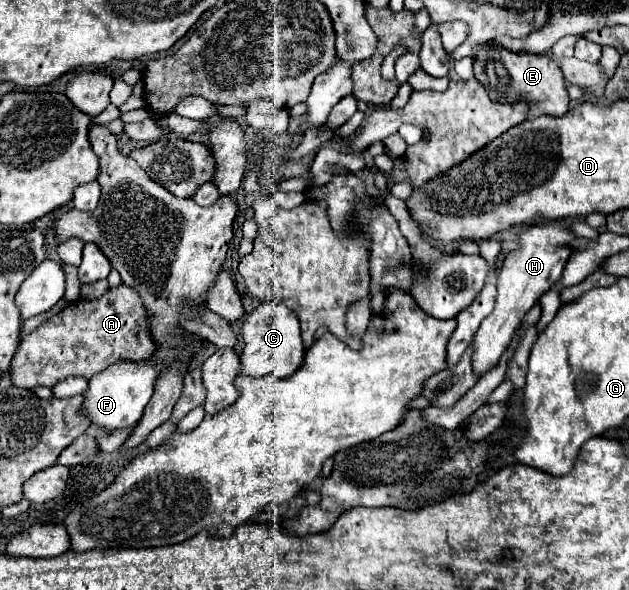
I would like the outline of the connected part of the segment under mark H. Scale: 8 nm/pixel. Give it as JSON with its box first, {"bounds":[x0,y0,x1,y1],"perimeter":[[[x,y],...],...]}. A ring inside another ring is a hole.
{"bounds":[472,223,574,375],"perimeter":[[[546,223],[546,225],[534,225],[528,227],[518,235],[518,249],[512,251],[504,265],[498,271],[498,297],[494,311],[482,321],[478,333],[474,335],[472,347],[474,347],[474,371],[478,375],[484,375],[490,371],[500,355],[506,351],[516,327],[520,325],[522,317],[538,303],[538,299],[562,277],[562,269],[568,261],[570,249],[564,247],[574,239],[572,231],[568,231],[566,225],[558,223]]]}

